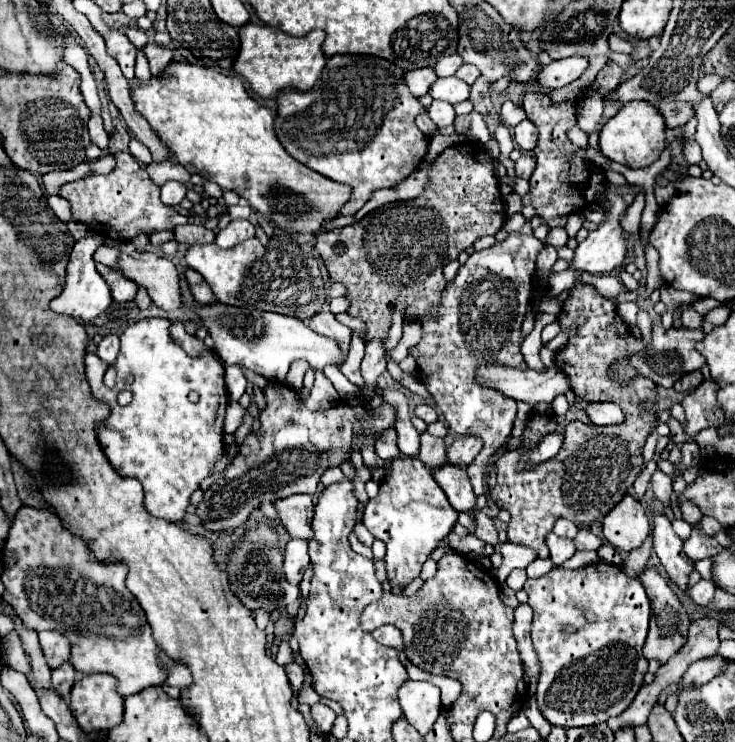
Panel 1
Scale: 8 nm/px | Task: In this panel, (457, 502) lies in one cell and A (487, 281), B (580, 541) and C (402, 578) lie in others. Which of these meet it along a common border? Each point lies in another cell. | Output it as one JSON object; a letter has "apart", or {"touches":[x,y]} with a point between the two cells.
{"A":{"touches":[470,482]},"B":"apart","C":{"touches":[444,492]}}

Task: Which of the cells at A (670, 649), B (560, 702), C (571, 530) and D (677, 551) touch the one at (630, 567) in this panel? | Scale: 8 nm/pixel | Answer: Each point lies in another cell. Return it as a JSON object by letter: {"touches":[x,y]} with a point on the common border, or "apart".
{"A":{"touches":[643,570]},"B":{"touches":[627,574]},"C":"apart","D":{"touches":[651,545]}}

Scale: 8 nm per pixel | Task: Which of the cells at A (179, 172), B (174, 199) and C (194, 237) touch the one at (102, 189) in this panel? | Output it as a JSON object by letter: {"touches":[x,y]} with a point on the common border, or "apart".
{"A":{"touches":[151,177]},"B":{"touches":[162,199]},"C":{"touches":[179,224]}}

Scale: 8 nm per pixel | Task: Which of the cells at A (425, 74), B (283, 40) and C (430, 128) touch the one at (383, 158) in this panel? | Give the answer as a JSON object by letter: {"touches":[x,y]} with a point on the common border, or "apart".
{"A":{"touches":[408,87]},"B":{"touches":[304,90]},"C":{"touches":[418,127]}}

